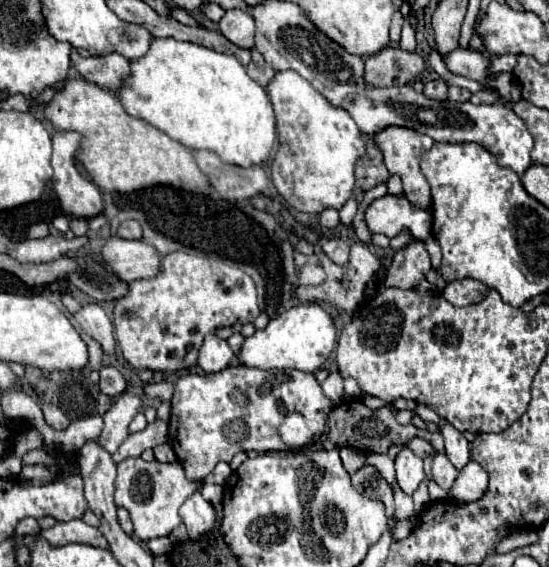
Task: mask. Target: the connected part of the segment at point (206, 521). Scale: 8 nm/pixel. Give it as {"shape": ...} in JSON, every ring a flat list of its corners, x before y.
{"shape":[[200,491,190,495,182,503,180,517,182,517,182,523,186,525,190,539,200,539,208,535,214,529,214,521,216,521,214,507,200,495]]}

